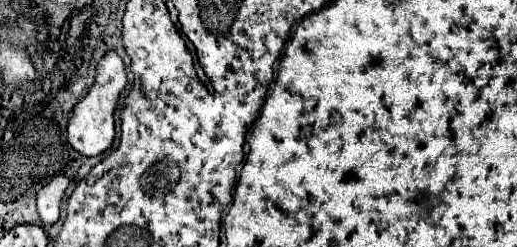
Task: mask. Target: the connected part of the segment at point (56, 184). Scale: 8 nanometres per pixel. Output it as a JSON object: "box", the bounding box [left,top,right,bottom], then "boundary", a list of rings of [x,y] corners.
{"box":[38,175,68,225],"boundary":[[[58,175],[48,185],[44,185],[38,193],[38,213],[44,225],[54,225],[60,217],[60,201],[68,187],[68,177]]]}

